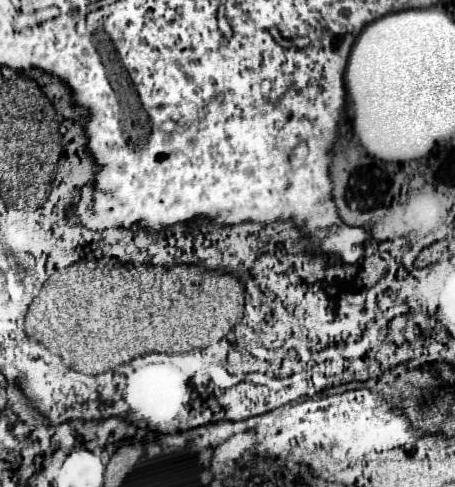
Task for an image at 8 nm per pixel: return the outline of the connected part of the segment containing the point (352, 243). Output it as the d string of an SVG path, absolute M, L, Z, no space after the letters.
M343 226L341 232L337 232L337 244L321 244L321 252L333 252L341 258L345 264L357 262L365 252L365 240L369 240L369 234L359 226Z

